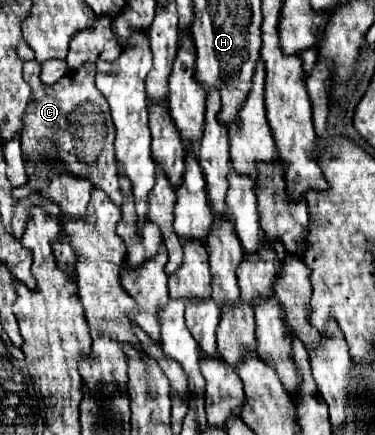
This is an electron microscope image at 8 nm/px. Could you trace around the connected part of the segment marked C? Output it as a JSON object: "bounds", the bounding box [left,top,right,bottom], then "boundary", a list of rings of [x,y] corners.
{"bounds":[24,60,122,206],"boundary":[[[34,60],[24,62],[24,80],[32,88],[32,96],[26,106],[26,116],[24,116],[24,130],[36,130],[36,138],[44,140],[46,144],[58,144],[58,148],[64,152],[62,160],[64,160],[66,172],[74,174],[76,178],[90,180],[94,188],[104,190],[116,206],[122,206],[118,172],[114,166],[114,124],[110,122],[110,108],[106,106],[106,98],[102,98],[102,94],[94,86],[94,76],[96,76],[94,66],[82,66],[82,70],[72,70],[66,76],[62,76],[56,84],[46,86],[40,82],[38,62]]]}

